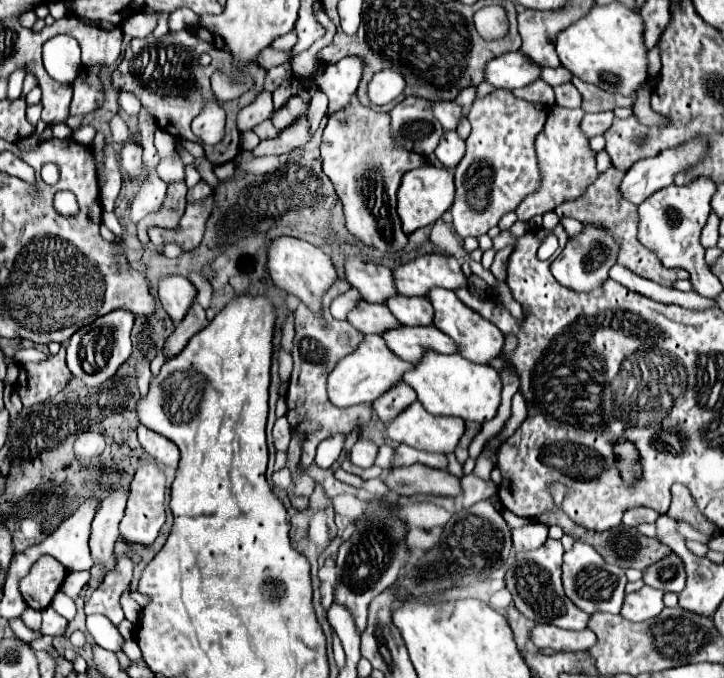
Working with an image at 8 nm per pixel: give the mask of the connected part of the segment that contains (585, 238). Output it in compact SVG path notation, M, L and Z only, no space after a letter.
M588 223L588 225L584 225L582 233L568 239L564 251L554 259L550 269L552 269L552 275L556 277L556 281L562 283L564 287L574 289L574 291L592 291L602 281L608 279L608 271L616 263L618 251L620 251L618 241L610 235L610 231Z

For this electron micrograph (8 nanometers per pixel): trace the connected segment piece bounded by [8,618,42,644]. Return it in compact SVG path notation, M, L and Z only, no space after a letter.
M19 618L9 619L8 624L14 634L25 643L31 644L33 641L42 637L39 632L27 628Z

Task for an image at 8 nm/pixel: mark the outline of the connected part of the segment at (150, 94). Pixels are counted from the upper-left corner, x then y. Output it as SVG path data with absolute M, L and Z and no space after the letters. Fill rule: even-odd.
M182 29L182 31L170 31L160 39L156 39L154 35L148 35L146 39L132 39L128 49L124 51L122 63L110 75L110 81L120 91L130 91L132 95L136 95L142 107L148 109L148 113L158 121L158 127L162 131L170 133L176 139L202 143L190 131L190 123L214 97L210 89L210 75L218 67L218 63L234 63L234 57L210 47L210 43L202 43L202 39L190 35L188 29ZM202 53L212 55L214 59L212 67L204 67L198 63Z

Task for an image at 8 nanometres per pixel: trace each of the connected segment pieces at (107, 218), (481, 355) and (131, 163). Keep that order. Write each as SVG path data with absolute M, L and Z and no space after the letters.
M105 213L102 214L102 224L106 225L113 233L118 235L121 239L124 237L124 229L120 224L118 218L116 217L115 213Z
M434 287L434 291L430 291L428 295L430 303L434 305L434 325L446 333L448 337L454 339L456 347L458 347L458 353L474 363L482 363L486 365L490 359L494 359L500 351L502 351L502 345L504 345L504 335L502 331L492 325L490 321L486 321L484 317L480 317L476 311L468 309L456 295L454 291L446 291L446 289L440 289L440 287Z
M128 143L124 145L124 149L120 151L120 165L122 169L126 169L130 173L130 177L138 177L140 169L142 169L142 147Z

